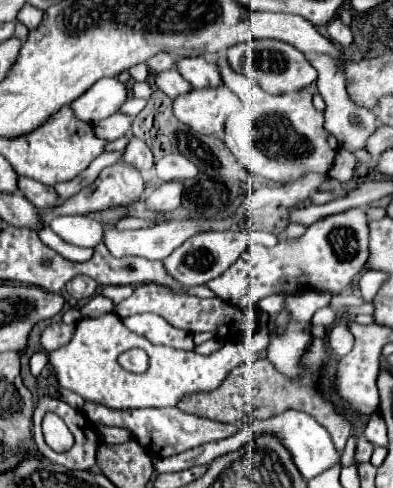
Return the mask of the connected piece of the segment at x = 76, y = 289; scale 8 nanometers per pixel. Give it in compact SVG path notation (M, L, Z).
M77 276L67 284L67 292L73 300L83 300L83 298L91 298L97 292L97 282L89 276Z

